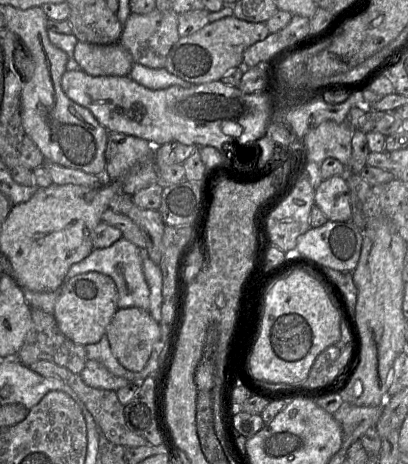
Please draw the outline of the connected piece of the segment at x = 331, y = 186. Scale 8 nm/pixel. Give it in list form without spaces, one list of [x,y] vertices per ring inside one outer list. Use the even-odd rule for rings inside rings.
[[[345,175],[322,180],[315,189],[315,205],[329,221],[350,221],[352,206]]]

